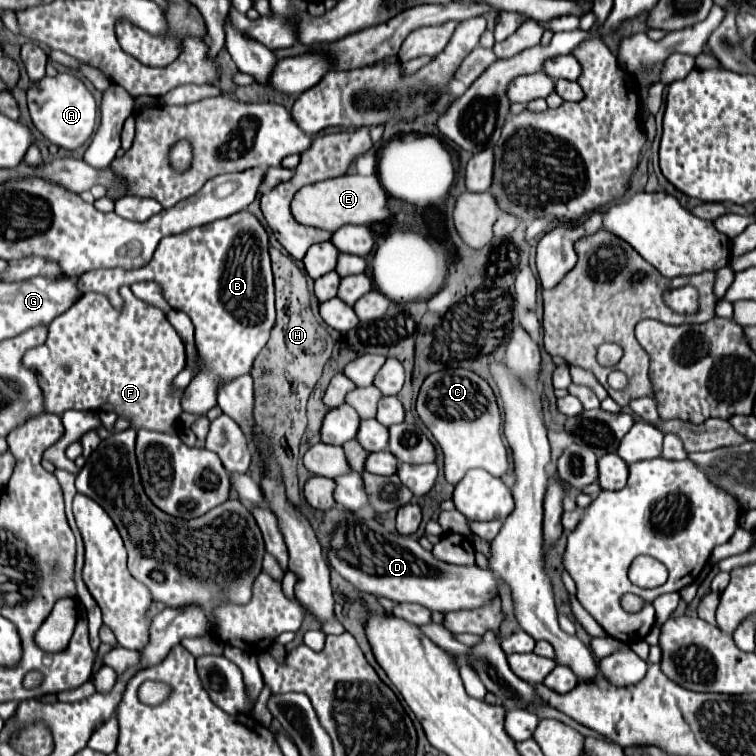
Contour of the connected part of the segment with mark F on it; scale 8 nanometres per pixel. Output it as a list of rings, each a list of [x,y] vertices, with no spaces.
[[[121,287],[123,307],[115,309],[105,295],[85,293],[49,325],[47,343],[33,347],[25,353],[25,367],[33,369],[39,377],[39,387],[45,395],[45,409],[49,413],[61,415],[67,409],[79,411],[113,411],[127,417],[135,429],[151,429],[163,433],[177,433],[177,419],[181,415],[181,391],[171,389],[171,381],[179,371],[185,369],[185,347],[173,325],[167,321],[165,313],[137,299],[129,287]]]

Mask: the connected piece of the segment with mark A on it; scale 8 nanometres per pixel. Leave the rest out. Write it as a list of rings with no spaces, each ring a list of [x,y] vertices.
[[[59,73],[57,77],[43,77],[39,83],[31,83],[27,89],[27,103],[31,111],[31,121],[37,131],[51,143],[63,149],[81,147],[95,131],[97,105],[87,87],[69,73]]]

